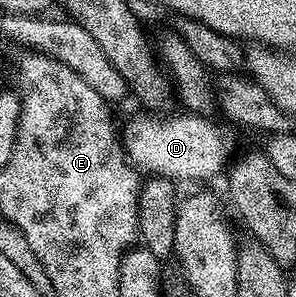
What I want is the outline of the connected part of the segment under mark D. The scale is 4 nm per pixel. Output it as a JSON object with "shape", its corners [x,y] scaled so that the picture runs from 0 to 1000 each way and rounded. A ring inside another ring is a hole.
{"shape":[[[480,377],[405,438],[405,475],[443,559],[483,589],[655,613],[666,599],[723,599],[780,556],[791,519],[791,451],[780,428],[733,424],[720,394],[611,377],[591,397]]]}

